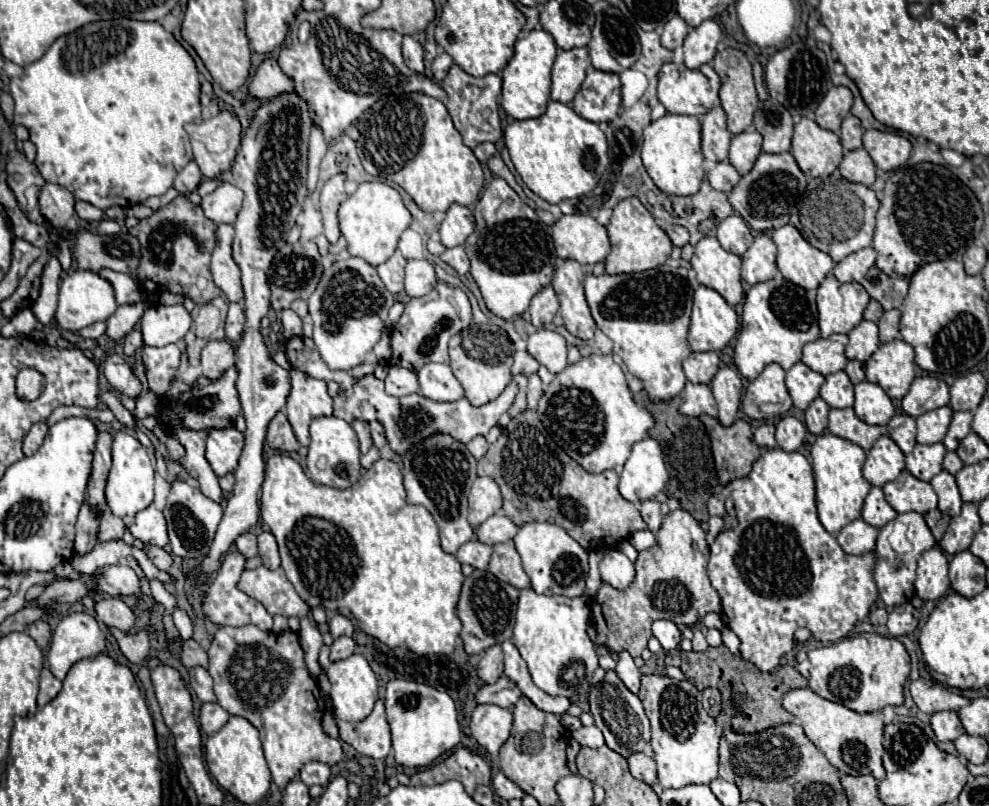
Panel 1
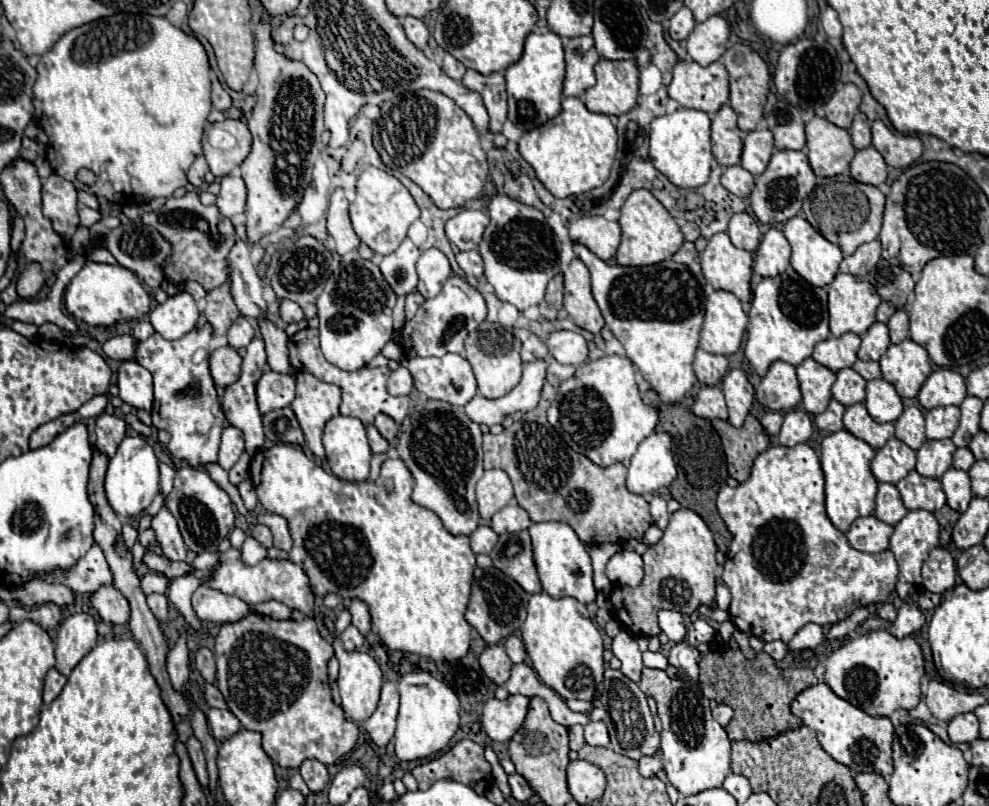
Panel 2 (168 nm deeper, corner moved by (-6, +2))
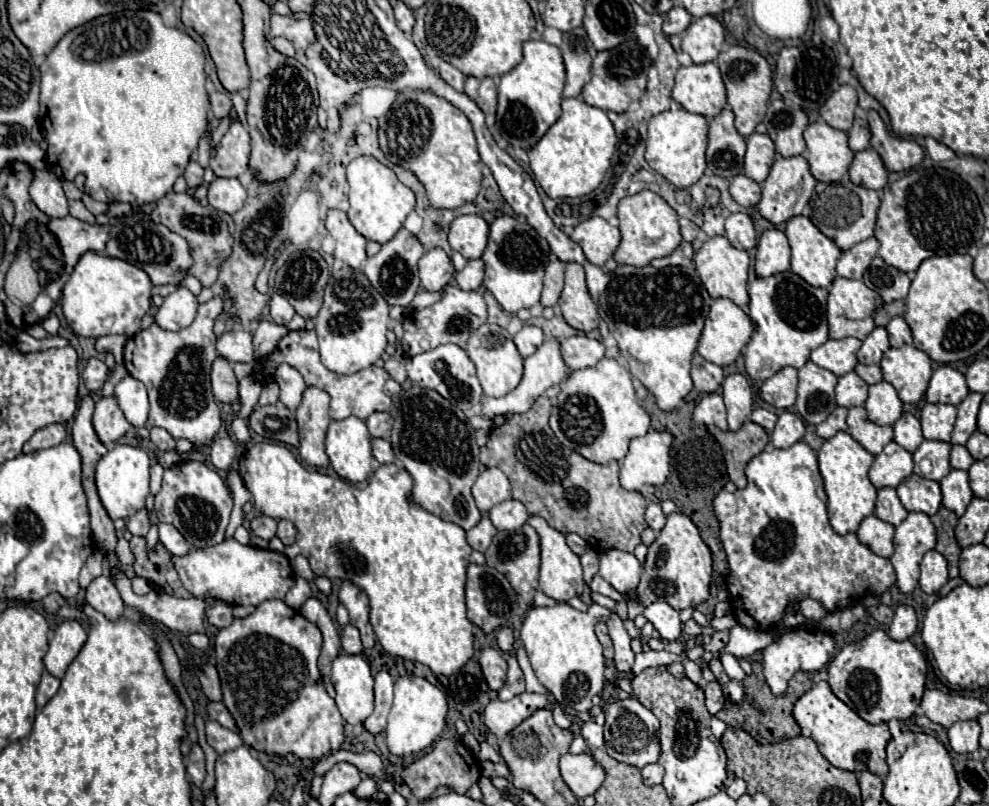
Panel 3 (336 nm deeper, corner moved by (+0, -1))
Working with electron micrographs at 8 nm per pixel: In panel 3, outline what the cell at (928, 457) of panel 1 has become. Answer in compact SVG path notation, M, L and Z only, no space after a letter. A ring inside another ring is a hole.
M922 441L922 445L912 453L914 455L914 473L922 475L918 465L922 459L928 459L932 469L930 469L930 473L926 473L922 477L932 479L932 481L940 481L950 471L950 463L948 463L950 449L952 449L952 445L944 443L944 441Z

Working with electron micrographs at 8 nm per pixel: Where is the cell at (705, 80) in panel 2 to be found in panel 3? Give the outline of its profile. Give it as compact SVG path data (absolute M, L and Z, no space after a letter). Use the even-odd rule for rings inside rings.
M716 63L680 67L672 87L672 99L690 113L700 113L706 119L718 115L726 105L724 81Z

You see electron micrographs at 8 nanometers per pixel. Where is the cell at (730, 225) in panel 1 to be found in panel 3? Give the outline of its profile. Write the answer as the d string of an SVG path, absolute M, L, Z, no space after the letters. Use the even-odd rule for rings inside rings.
M732 213L726 219L726 239L736 249L752 249L756 245L756 231L746 213Z

